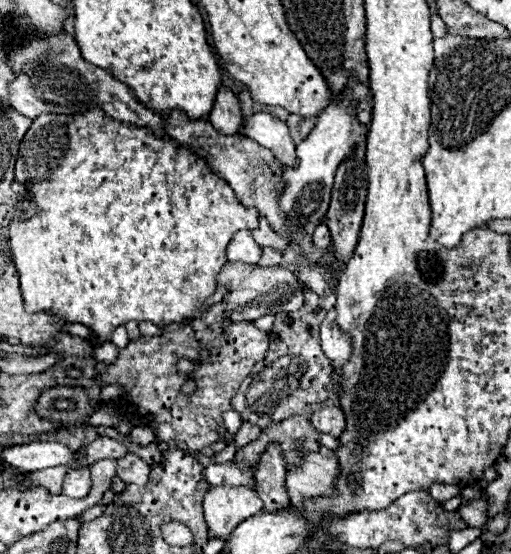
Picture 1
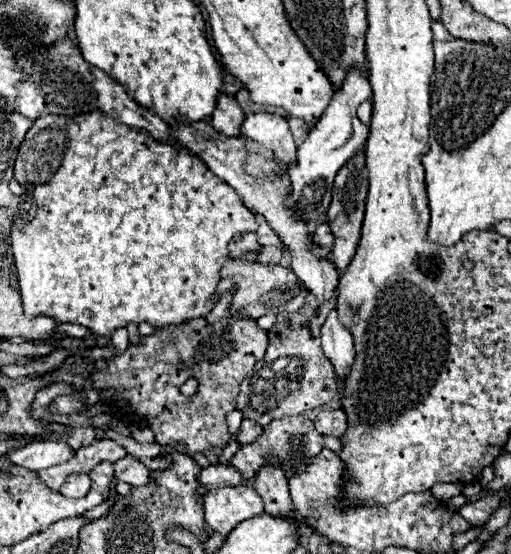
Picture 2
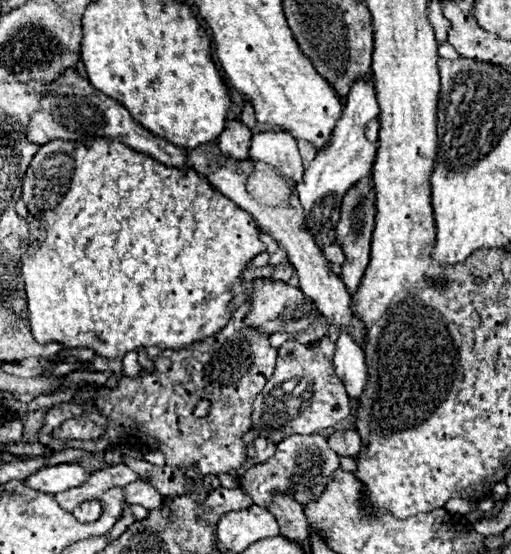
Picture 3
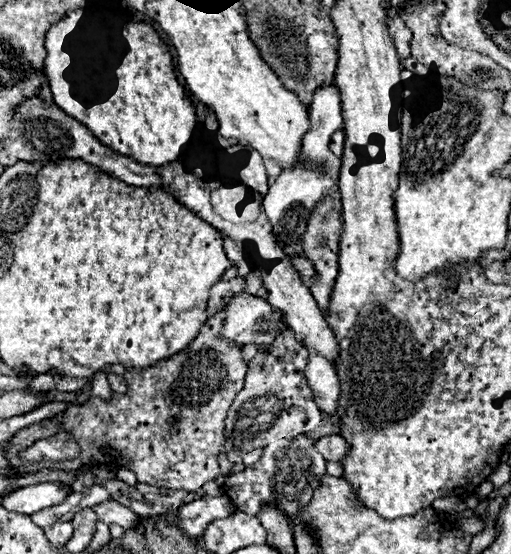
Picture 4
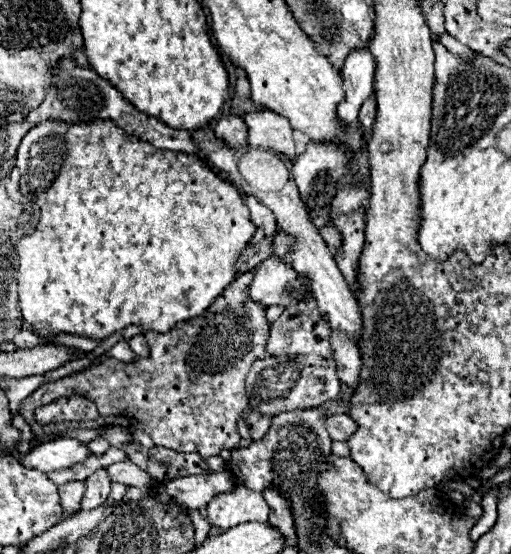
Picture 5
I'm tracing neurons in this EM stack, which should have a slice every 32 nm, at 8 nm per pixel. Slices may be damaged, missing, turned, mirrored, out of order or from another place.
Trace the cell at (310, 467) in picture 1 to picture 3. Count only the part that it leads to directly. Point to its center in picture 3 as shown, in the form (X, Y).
(436, 541)

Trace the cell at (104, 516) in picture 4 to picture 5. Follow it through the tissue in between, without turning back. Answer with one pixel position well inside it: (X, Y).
(126, 473)

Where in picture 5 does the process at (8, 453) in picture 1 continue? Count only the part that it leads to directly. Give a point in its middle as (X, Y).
(64, 453)

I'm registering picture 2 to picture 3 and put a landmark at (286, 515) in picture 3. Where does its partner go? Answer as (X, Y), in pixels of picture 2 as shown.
(273, 495)

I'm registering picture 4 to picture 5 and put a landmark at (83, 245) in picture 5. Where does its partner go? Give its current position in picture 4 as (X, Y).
(59, 287)

